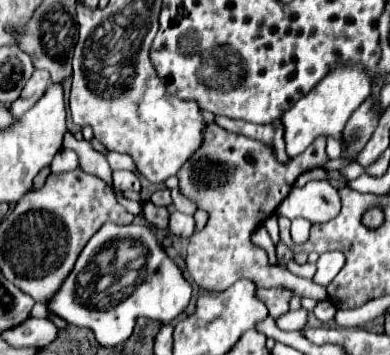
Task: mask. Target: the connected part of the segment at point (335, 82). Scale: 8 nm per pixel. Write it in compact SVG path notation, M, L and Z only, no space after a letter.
M336 66L308 96L300 98L284 116L284 142L286 142L286 152L290 158L302 154L316 138L326 136L326 138L336 138L340 140L344 126L348 124L352 112L368 98L370 94L370 80L364 68L356 66Z

